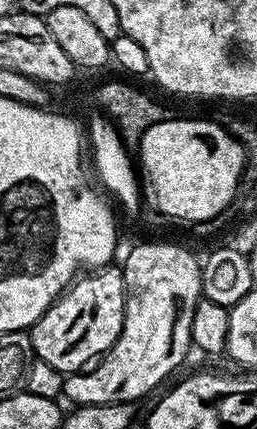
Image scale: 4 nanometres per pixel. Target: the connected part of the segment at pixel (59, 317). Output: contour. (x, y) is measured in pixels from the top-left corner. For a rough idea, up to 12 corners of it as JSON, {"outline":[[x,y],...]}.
{"outline":[[124,274],[81,275],[32,325],[35,359],[65,374],[124,329]]}

